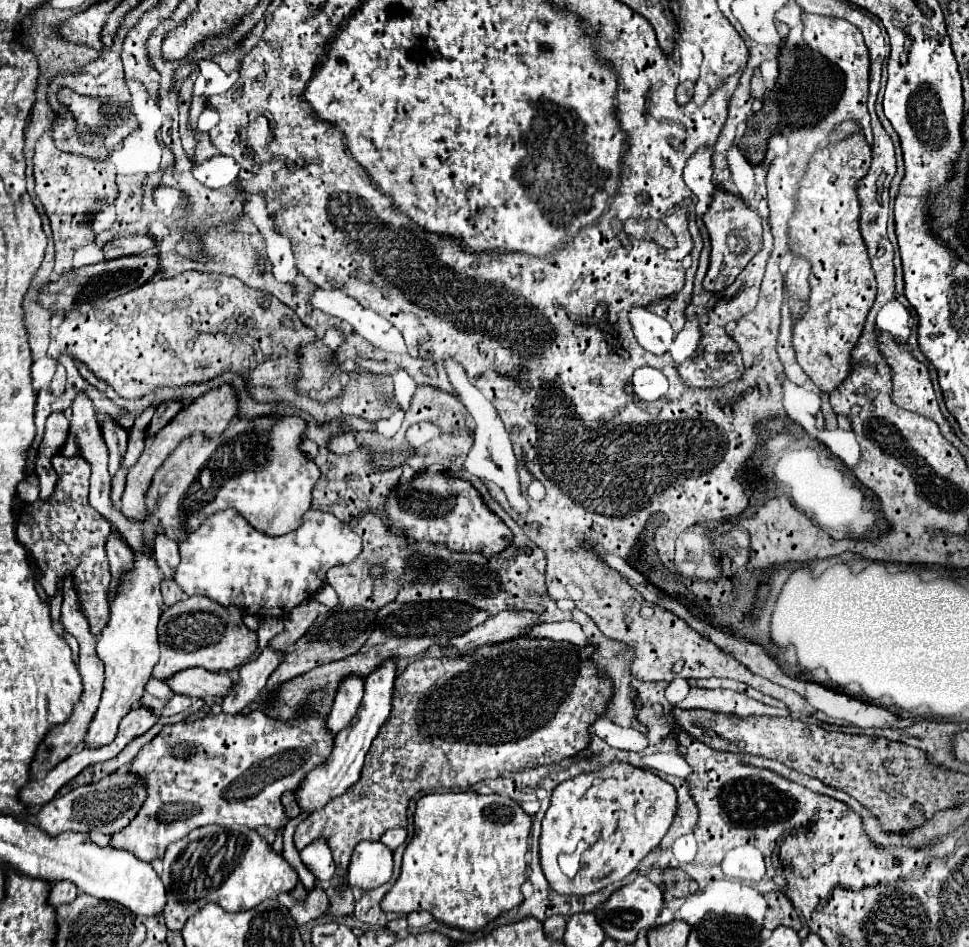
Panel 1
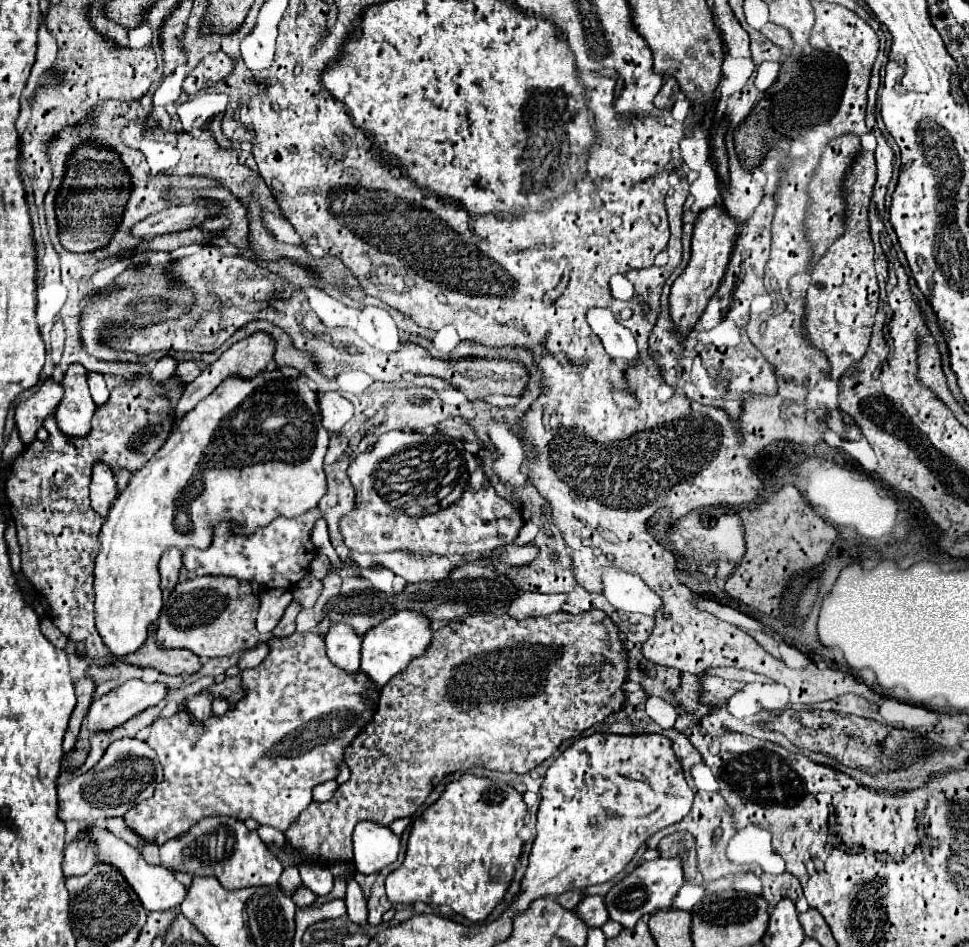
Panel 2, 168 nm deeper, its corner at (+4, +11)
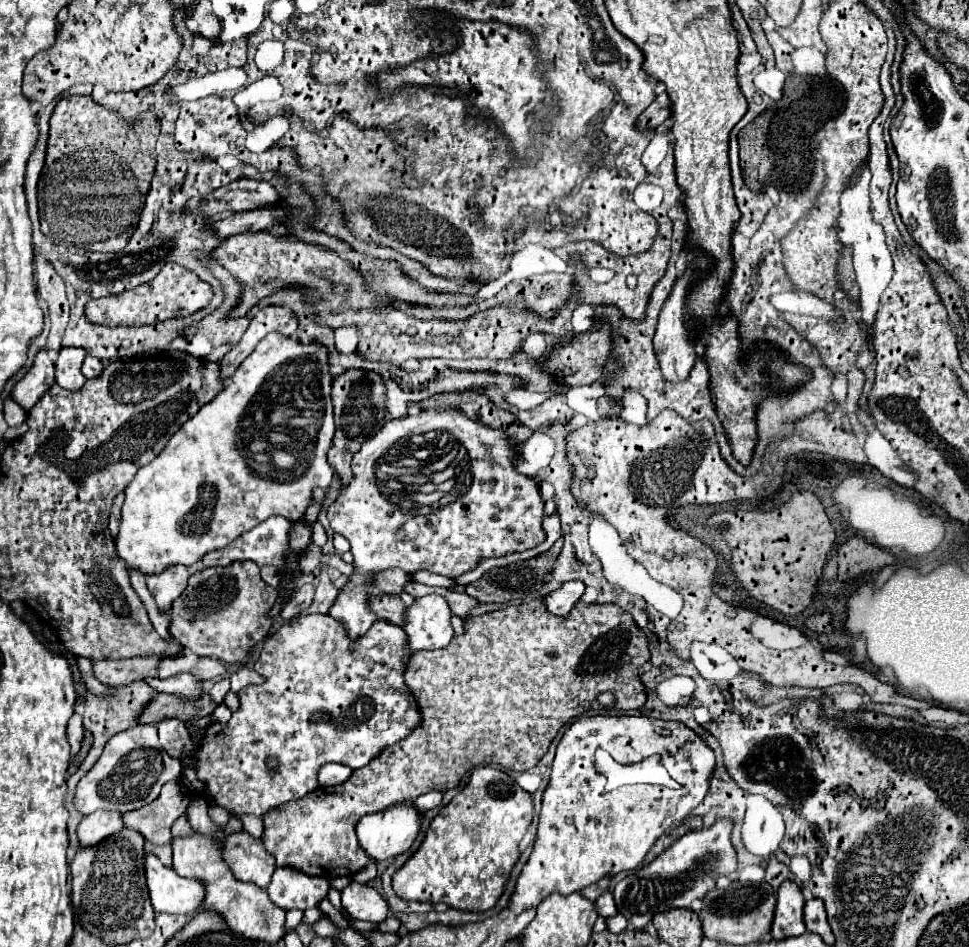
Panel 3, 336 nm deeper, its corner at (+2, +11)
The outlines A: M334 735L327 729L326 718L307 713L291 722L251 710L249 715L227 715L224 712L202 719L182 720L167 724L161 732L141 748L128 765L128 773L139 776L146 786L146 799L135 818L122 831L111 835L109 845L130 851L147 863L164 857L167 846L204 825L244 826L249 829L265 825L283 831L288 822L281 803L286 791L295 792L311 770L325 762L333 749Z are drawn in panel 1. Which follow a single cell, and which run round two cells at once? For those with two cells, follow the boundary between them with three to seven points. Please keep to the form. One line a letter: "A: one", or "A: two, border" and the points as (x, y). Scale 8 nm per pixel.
A: one

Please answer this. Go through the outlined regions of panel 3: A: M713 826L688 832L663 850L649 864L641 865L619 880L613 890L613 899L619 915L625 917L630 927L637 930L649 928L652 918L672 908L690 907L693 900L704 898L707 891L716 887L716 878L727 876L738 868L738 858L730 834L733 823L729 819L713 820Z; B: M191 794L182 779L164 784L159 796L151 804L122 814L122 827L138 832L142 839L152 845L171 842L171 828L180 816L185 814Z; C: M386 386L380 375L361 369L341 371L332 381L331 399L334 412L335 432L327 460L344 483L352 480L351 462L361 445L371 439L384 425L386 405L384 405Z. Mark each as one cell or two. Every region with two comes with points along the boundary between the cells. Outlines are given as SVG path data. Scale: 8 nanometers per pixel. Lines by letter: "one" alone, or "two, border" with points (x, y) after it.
A: one
B: one
C: one

